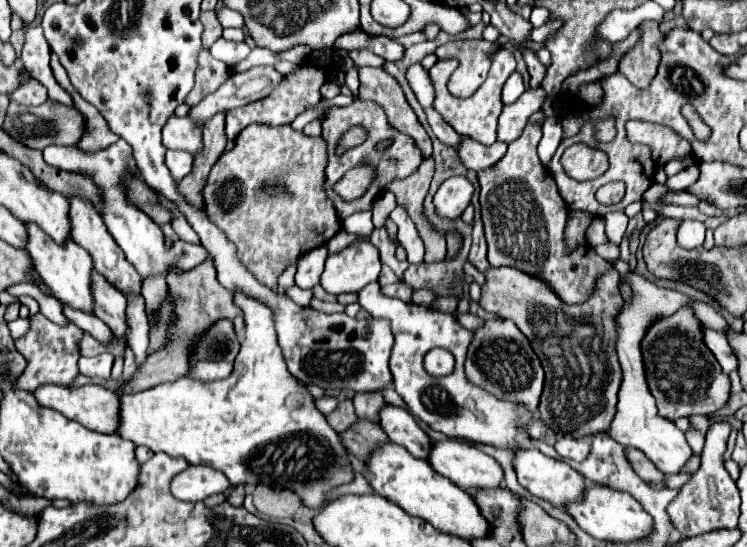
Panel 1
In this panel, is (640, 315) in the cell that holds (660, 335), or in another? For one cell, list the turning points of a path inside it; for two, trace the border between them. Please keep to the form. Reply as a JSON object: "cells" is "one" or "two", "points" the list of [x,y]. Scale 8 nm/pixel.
{"cells":"two","points":[[649,389],[642,353],[642,343],[647,332],[659,320],[675,315],[675,312],[682,310],[684,307],[692,308],[701,324]]}

